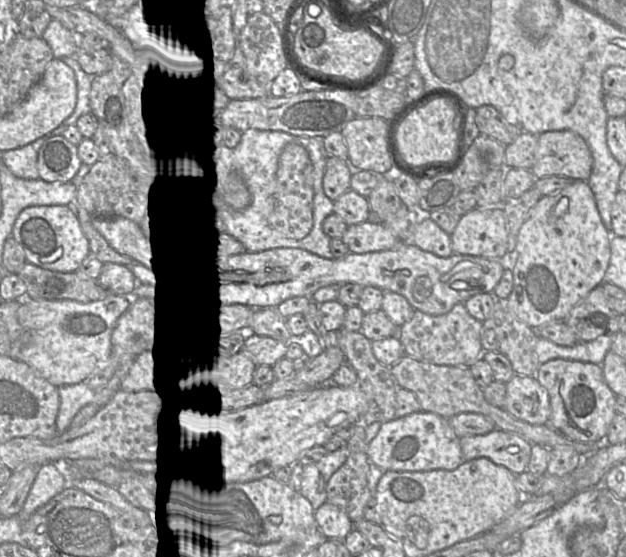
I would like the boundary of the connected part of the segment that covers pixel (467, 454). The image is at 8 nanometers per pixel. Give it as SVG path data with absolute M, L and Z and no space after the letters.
M498 428L485 435L460 438L465 460L485 457L515 475L527 471L532 445L523 437Z

